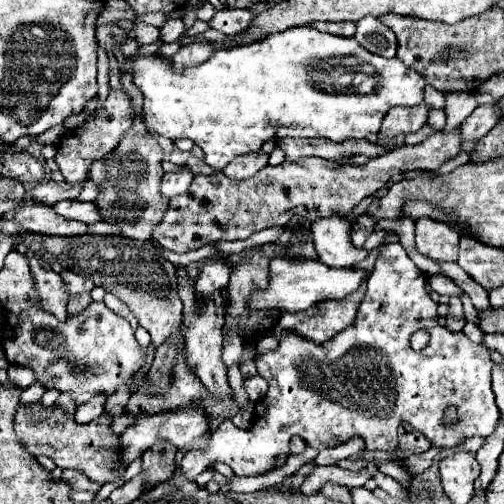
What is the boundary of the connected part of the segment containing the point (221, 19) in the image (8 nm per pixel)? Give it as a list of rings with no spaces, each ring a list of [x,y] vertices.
[[[223,8],[207,24],[211,28],[227,34],[227,36],[235,36],[235,34],[241,34],[243,30],[247,30],[249,24],[251,24],[251,20],[253,20],[253,12],[249,12],[249,10]]]

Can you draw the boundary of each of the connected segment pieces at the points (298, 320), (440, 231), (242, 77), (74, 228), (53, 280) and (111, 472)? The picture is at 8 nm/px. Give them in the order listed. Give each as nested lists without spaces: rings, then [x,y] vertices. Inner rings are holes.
[[[359,286],[359,290],[345,296],[343,300],[319,302],[309,310],[297,314],[281,312],[273,328],[275,338],[281,338],[285,332],[295,332],[297,336],[313,340],[315,344],[323,344],[325,340],[331,340],[337,332],[353,324],[357,316],[357,308],[365,296],[365,288],[367,286]]]
[[[431,218],[417,220],[415,246],[423,256],[435,262],[457,262],[459,238],[461,236],[447,224]]]
[[[297,26],[297,28],[289,28],[281,34],[271,34],[265,40],[253,42],[249,46],[235,46],[235,48],[221,48],[217,52],[213,52],[213,56],[203,62],[197,68],[185,68],[183,72],[175,72],[171,68],[171,62],[161,60],[155,54],[149,54],[145,58],[137,58],[131,64],[133,68],[133,80],[135,86],[143,92],[145,96],[145,108],[143,108],[143,120],[147,124],[149,130],[169,138],[169,140],[177,140],[177,138],[189,138],[193,140],[203,152],[205,152],[205,160],[211,168],[215,170],[223,170],[235,156],[247,154],[247,152],[255,152],[261,150],[263,142],[267,140],[279,140],[285,136],[291,138],[329,138],[333,142],[345,142],[345,140],[363,140],[367,138],[367,134],[377,134],[381,128],[381,120],[385,118],[385,114],[395,108],[395,106],[417,106],[423,102],[423,90],[425,90],[425,78],[417,76],[417,72],[413,72],[413,68],[401,64],[401,60],[397,58],[383,58],[377,54],[371,54],[369,50],[365,50],[355,38],[343,38],[343,36],[333,36],[333,34],[323,34],[313,26]],[[339,72],[351,72],[349,76],[349,84],[339,80]]]
[[[21,204],[15,218],[17,224],[23,224],[29,232],[35,234],[57,234],[57,236],[77,236],[87,234],[87,224],[77,224],[77,220],[65,220],[53,212],[49,206],[41,204]]]
[[[31,258],[29,266],[33,270],[33,280],[35,280],[35,290],[37,290],[37,300],[41,310],[51,312],[57,316],[57,320],[67,320],[67,292],[61,276],[57,272],[41,268],[41,264]]]
[[[35,402],[35,404],[21,404],[17,408],[15,432],[17,440],[21,440],[27,452],[31,452],[33,456],[45,454],[59,468],[75,468],[85,472],[93,482],[107,484],[125,472],[117,452],[119,436],[111,432],[111,420],[113,420],[111,416],[101,414],[93,422],[79,426],[71,414],[59,410],[57,406],[45,408],[41,402]]]

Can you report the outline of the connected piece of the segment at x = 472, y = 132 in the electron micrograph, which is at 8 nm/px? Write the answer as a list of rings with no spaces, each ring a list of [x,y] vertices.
[[[487,104],[487,106],[477,106],[469,118],[459,124],[461,140],[479,140],[483,138],[497,122],[501,120],[497,104]]]

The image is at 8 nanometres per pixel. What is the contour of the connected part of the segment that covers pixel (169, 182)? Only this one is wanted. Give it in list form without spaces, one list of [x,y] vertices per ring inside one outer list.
[[[183,166],[181,172],[167,172],[163,176],[163,182],[161,182],[161,194],[171,200],[173,196],[179,196],[179,194],[185,194],[189,184],[193,180],[193,174],[187,166]]]

